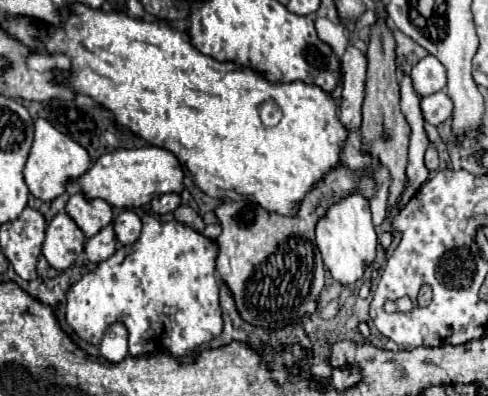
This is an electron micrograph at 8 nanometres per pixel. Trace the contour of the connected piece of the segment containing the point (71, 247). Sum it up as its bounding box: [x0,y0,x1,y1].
[42,214,84,270]

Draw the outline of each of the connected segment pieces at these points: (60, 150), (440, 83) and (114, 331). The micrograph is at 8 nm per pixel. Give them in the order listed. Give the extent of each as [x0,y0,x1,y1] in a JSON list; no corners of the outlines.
[[24,120,90,200],[412,54,446,96],[100,322,128,362]]

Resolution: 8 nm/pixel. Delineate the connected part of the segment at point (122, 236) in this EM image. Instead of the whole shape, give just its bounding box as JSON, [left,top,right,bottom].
[114,210,142,244]

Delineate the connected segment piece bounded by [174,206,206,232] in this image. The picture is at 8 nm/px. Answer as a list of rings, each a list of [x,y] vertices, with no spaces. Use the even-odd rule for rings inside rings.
[[[178,206],[176,210],[174,210],[174,218],[178,220],[178,222],[184,222],[184,224],[188,224],[190,228],[194,228],[194,230],[198,230],[198,232],[202,232],[204,230],[204,220],[198,216],[198,212],[194,212],[190,206]]]

